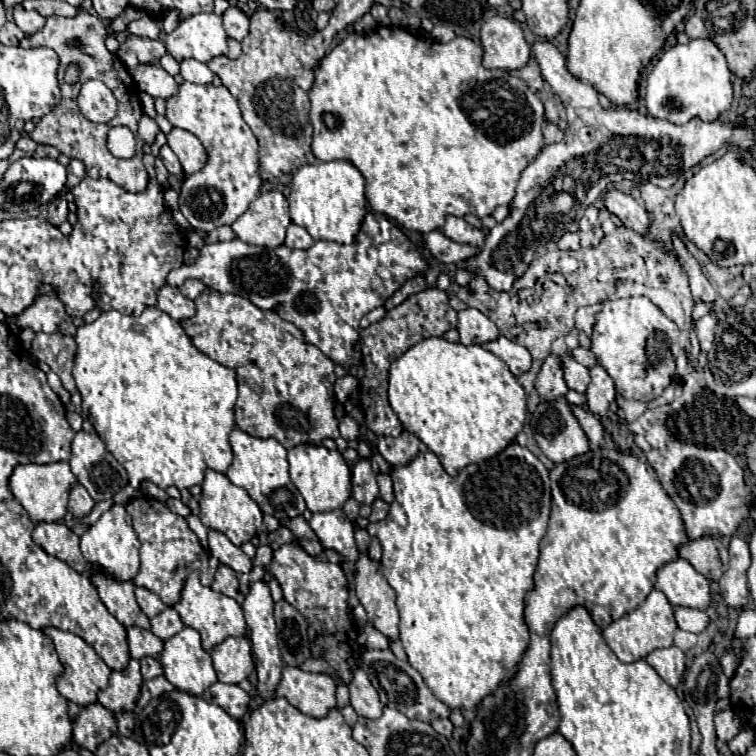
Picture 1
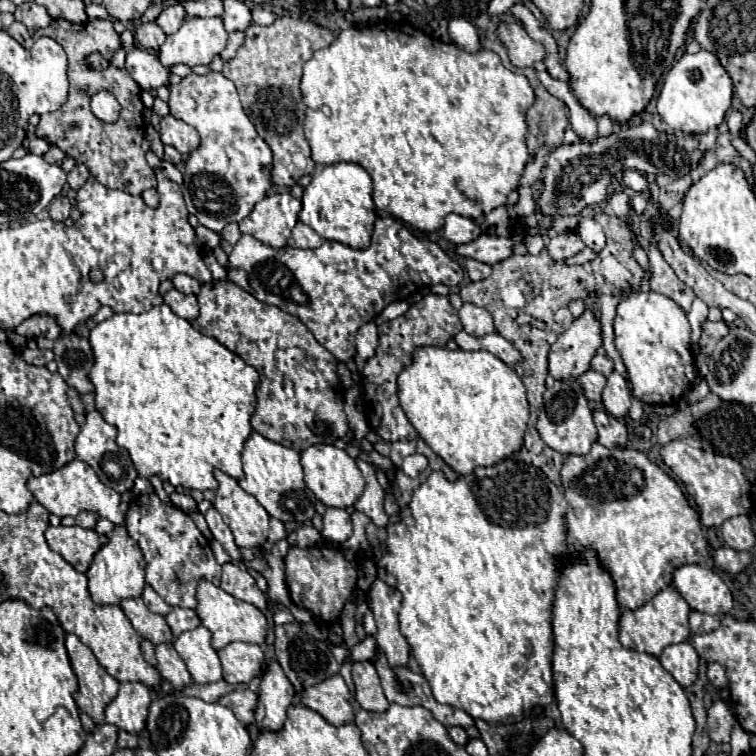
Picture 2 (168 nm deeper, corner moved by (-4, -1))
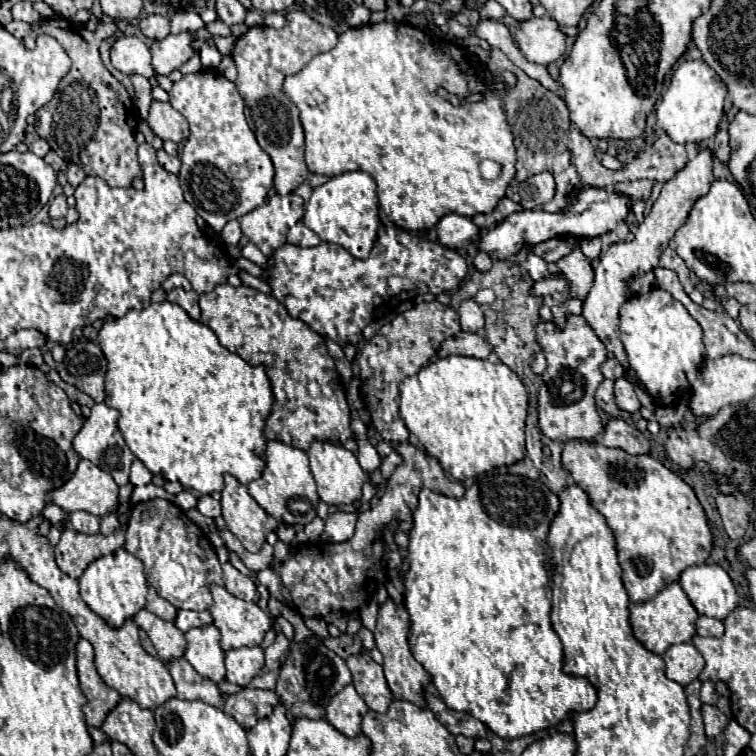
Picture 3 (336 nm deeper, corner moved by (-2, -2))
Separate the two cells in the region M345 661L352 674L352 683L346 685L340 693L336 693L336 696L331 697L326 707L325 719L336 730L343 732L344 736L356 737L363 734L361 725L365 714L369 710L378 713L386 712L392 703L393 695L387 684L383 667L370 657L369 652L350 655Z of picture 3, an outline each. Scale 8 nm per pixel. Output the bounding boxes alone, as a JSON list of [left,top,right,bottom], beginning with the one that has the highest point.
[[346,652,393,713],[325,685,369,736]]

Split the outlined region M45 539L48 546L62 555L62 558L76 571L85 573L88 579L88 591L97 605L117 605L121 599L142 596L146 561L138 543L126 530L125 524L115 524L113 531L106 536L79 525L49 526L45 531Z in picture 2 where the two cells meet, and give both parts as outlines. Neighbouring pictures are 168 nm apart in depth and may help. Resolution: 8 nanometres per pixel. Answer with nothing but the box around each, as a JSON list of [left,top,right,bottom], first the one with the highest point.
[[85,524,146,605],[45,525,107,573]]

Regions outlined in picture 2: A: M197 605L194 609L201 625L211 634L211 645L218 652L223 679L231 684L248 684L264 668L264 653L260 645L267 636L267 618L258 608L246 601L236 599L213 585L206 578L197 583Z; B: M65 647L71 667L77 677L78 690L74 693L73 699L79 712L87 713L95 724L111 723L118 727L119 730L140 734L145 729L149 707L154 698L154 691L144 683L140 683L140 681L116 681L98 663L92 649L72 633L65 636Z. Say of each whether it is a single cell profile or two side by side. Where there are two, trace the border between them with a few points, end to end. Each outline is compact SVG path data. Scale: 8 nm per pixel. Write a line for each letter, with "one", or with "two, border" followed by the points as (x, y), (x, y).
A: two, border (259, 646), (252, 642), (233, 640), (217, 651)
B: two, border (119, 682), (116, 694), (105, 706), (105, 721)

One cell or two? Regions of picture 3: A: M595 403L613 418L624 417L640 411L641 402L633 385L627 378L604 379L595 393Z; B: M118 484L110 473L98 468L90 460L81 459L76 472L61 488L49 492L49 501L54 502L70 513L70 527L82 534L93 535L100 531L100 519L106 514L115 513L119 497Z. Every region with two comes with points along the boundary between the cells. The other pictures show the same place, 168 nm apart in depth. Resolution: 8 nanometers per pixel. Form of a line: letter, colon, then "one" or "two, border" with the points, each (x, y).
A: two, border (615, 381), (613, 385), (615, 403), (624, 414)
B: two, border (70, 513), (76, 510), (85, 510), (100, 517)

